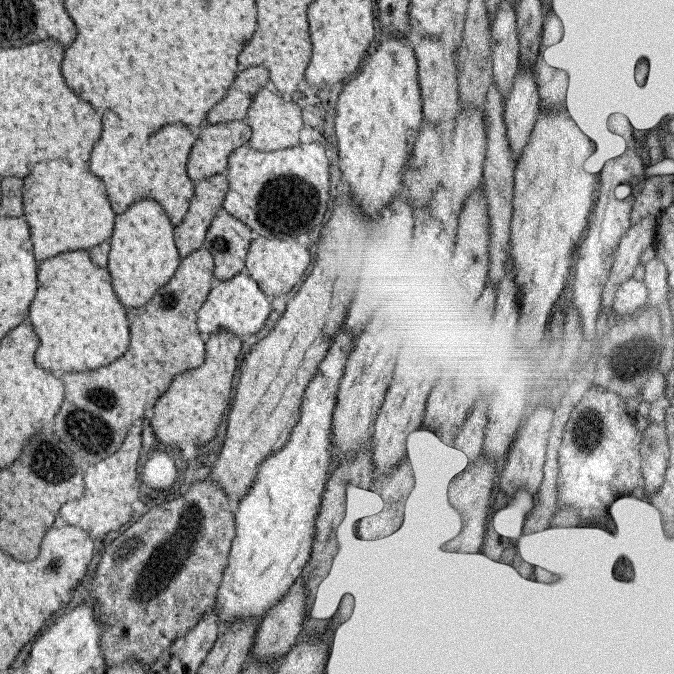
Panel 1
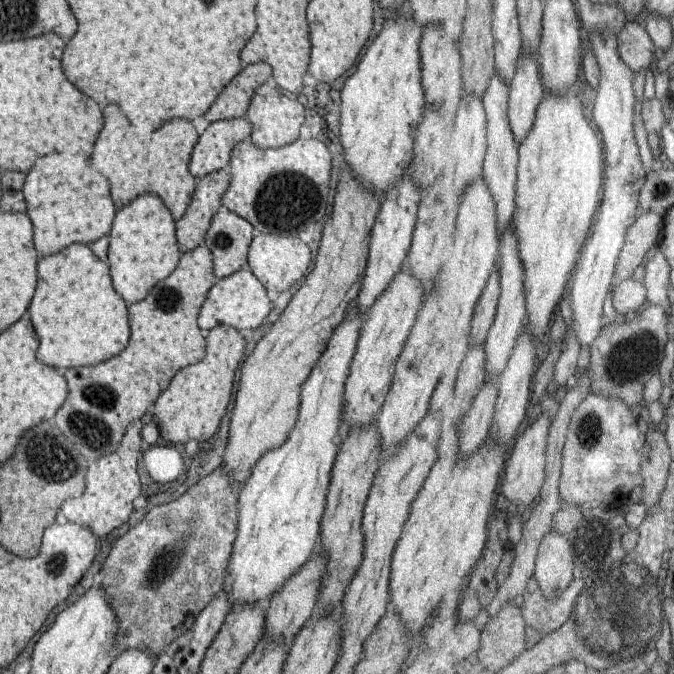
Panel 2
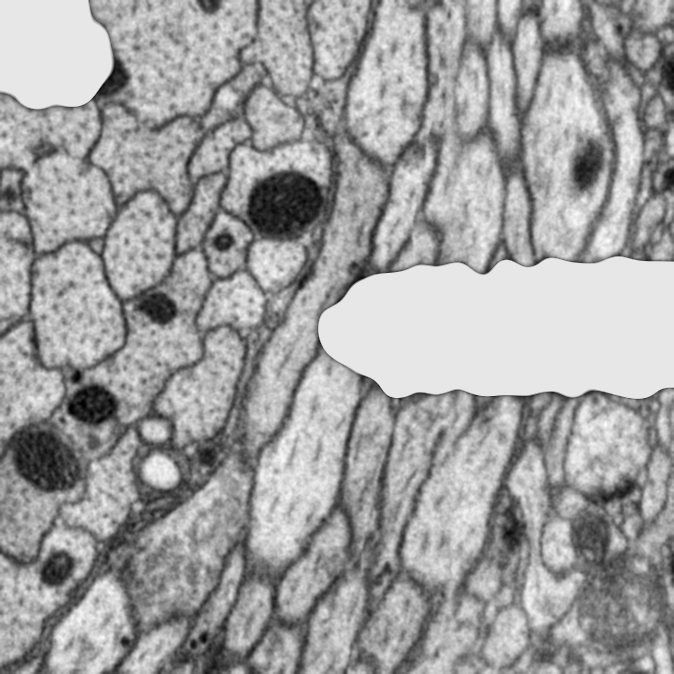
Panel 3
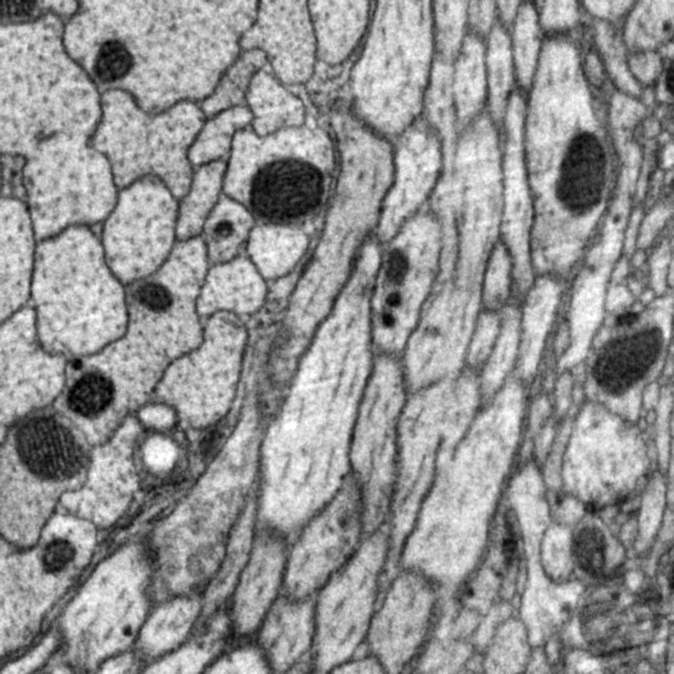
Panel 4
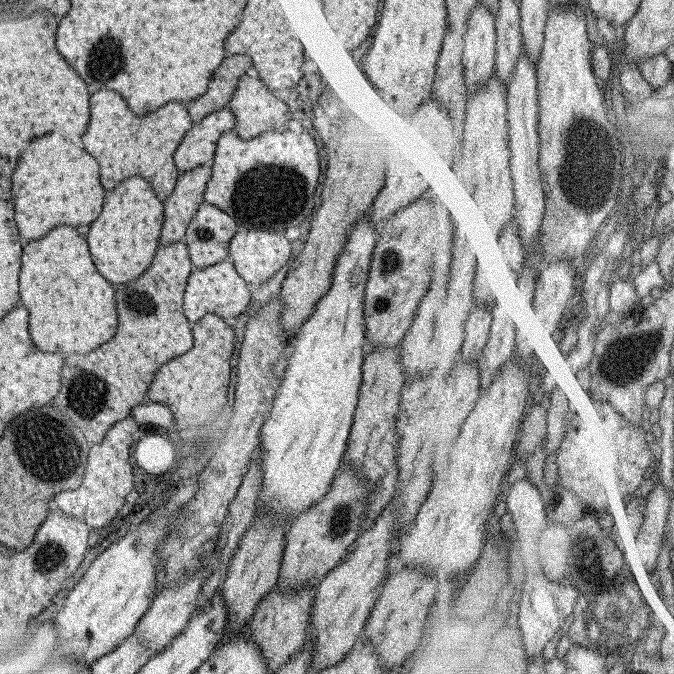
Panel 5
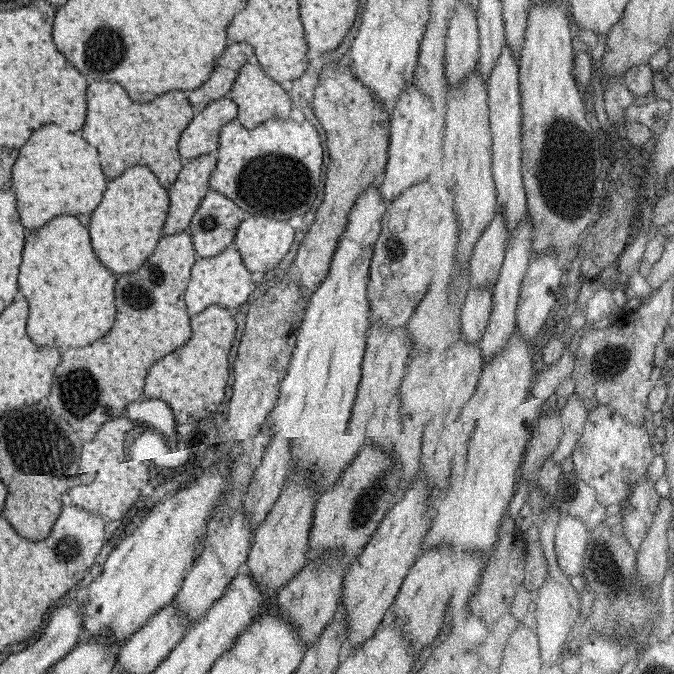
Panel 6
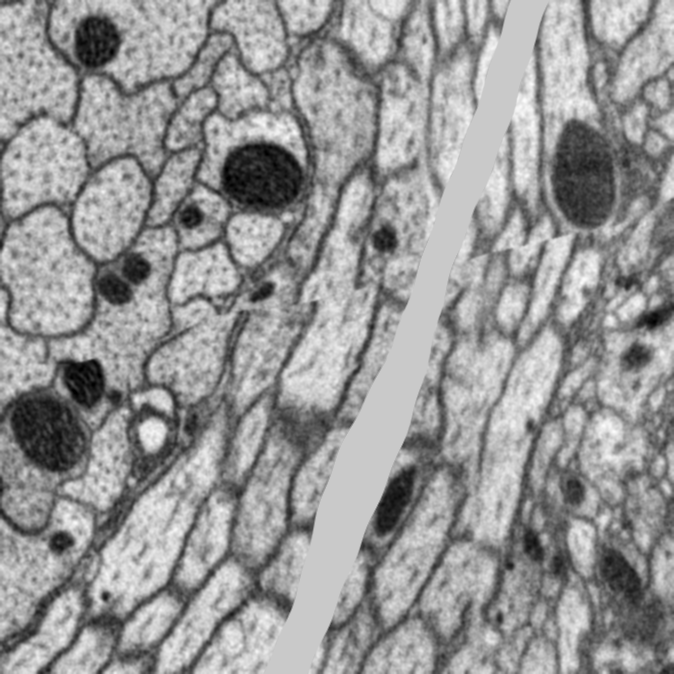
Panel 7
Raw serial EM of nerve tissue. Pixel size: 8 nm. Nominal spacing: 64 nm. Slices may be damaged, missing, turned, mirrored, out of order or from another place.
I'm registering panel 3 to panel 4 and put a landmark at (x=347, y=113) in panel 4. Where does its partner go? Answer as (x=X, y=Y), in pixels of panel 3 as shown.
(x=345, y=123)

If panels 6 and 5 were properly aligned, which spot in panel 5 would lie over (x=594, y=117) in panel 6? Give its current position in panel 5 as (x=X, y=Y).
(x=611, y=111)

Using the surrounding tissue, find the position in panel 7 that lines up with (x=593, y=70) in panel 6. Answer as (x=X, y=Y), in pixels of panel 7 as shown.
(x=609, y=77)

